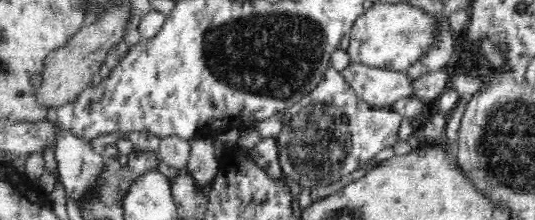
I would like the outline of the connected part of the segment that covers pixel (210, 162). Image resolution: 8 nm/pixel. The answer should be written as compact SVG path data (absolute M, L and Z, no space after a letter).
M212 134L189 139L187 167L198 186L207 186L218 173L219 160L215 159Z

